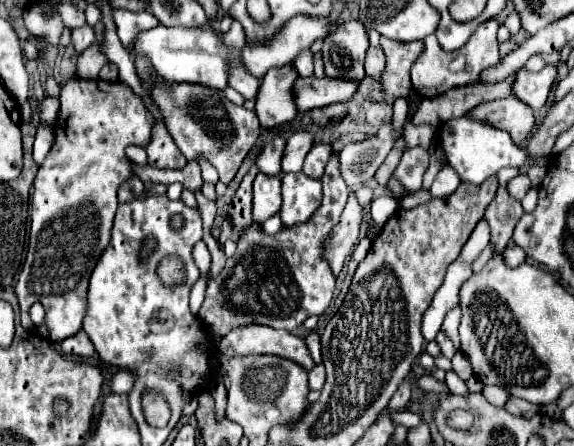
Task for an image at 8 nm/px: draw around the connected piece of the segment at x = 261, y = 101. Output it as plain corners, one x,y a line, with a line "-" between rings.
289,66
273,68
261,78
261,88
255,98
255,112
261,128
273,128
295,120
297,102
293,102
293,82
297,82
297,70

